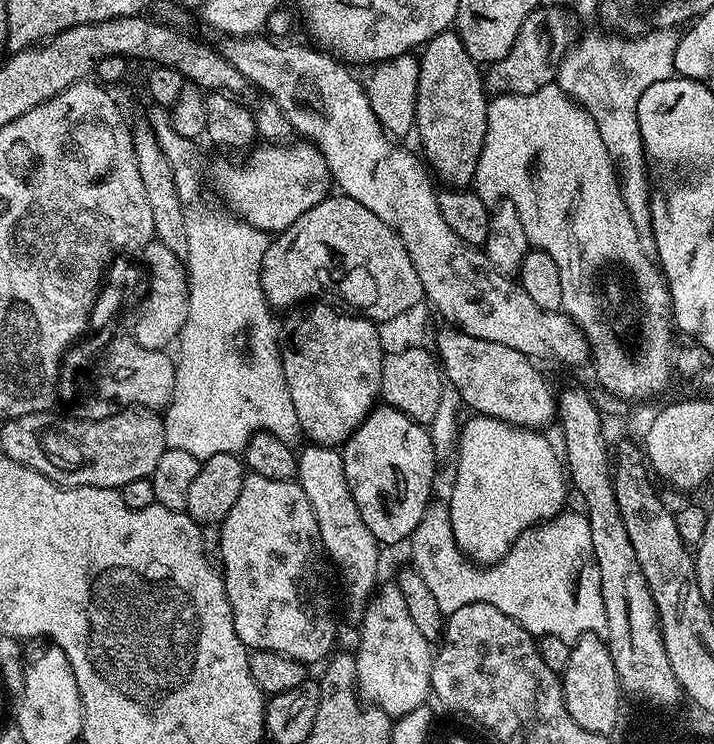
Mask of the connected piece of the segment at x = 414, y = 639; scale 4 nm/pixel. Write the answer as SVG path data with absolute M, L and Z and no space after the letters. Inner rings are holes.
M399 583L383 584L373 591L359 621L360 645L354 648L356 686L367 703L382 706L386 715L395 718L429 699L434 652L430 641L414 626Z

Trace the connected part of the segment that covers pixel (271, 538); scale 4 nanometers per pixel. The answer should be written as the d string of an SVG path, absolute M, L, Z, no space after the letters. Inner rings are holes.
M262 474L245 475L238 502L234 502L230 514L226 514L220 524L219 563L224 564L224 593L230 602L234 630L248 649L286 654L306 666L313 666L319 665L337 647L336 592L332 589L334 572L324 551L318 518L314 518L314 506L310 506L306 490L302 490L295 479L275 480L262 478Z

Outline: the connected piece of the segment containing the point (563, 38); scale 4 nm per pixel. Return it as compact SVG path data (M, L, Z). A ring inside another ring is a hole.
M559 6L535 8L526 22L522 22L522 30L518 30L518 38L514 46L510 46L510 54L487 65L484 72L487 91L492 94L534 94L534 90L542 90L542 86L553 83L573 39L568 16L569 13Z

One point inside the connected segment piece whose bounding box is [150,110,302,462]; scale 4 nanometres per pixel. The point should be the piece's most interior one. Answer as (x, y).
(222, 396)

